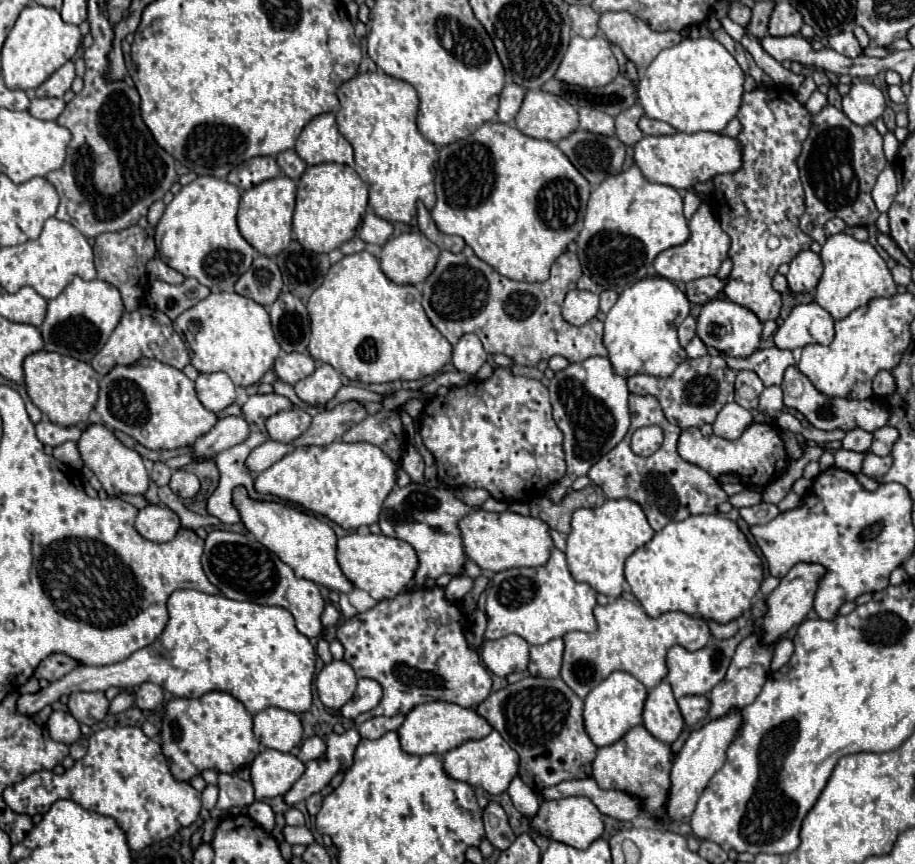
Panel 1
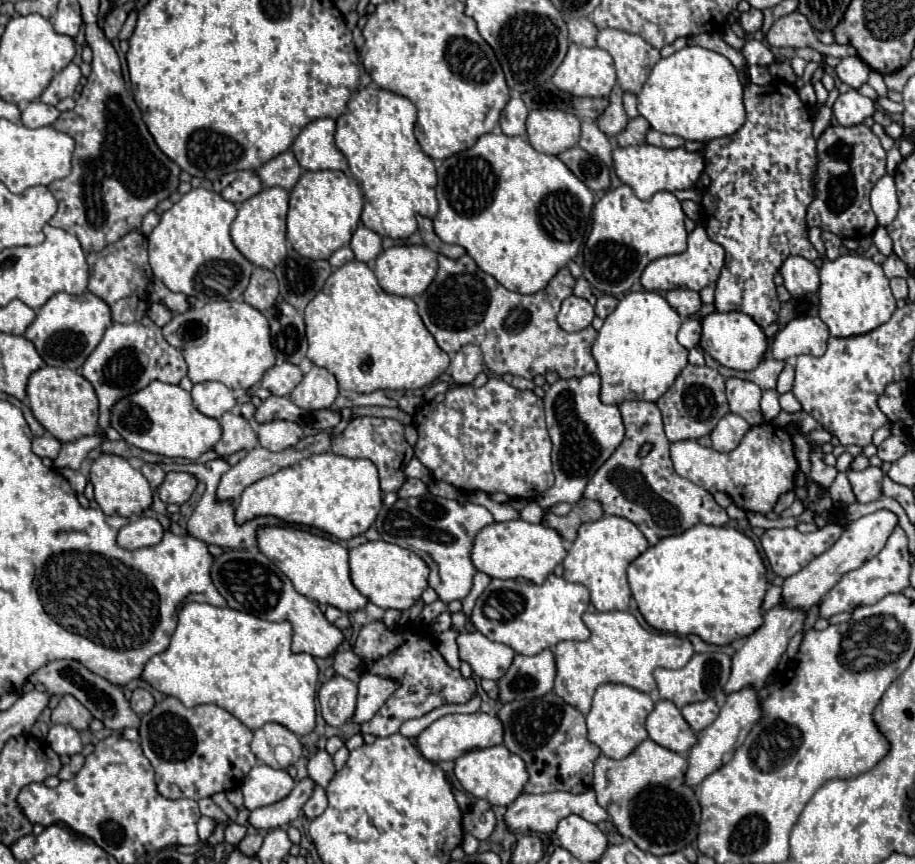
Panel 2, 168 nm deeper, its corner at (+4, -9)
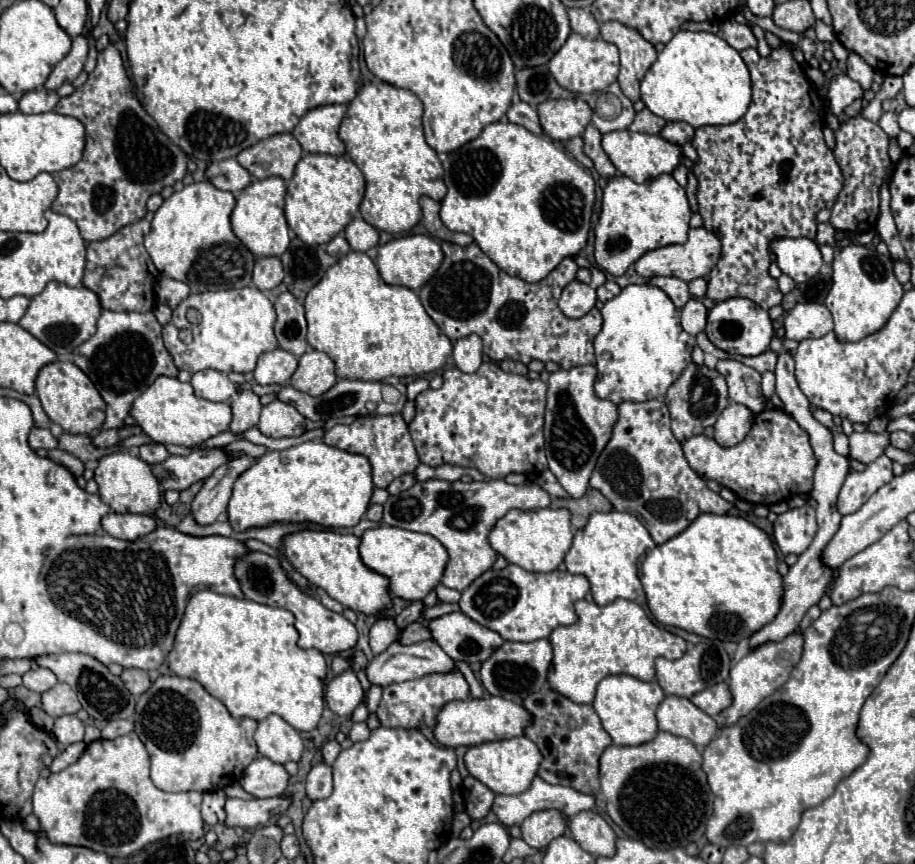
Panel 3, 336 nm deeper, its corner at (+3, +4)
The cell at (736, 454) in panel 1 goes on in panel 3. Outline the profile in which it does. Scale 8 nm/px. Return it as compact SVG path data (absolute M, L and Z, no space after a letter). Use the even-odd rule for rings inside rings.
M764 409L752 423L750 433L734 447L720 447L706 435L690 437L682 443L688 465L704 479L714 479L732 489L740 499L754 505L772 505L812 489L816 459L808 435L782 409Z

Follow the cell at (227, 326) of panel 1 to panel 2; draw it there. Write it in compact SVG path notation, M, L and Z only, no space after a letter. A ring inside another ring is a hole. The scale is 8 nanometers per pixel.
M207 302L201 308L175 314L173 320L163 326L163 338L169 344L181 344L181 352L189 366L187 378L193 384L217 380L229 390L247 390L257 384L263 372L275 364L269 322L247 302Z

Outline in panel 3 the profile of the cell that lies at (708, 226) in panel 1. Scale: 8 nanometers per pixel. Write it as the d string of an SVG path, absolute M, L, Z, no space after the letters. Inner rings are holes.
M698 227L698 229L690 229L688 241L684 245L658 247L658 249L652 249L646 255L642 255L636 261L636 273L646 279L652 279L656 275L672 275L682 281L692 281L698 277L706 277L712 271L712 267L716 265L718 257L720 257L720 239L714 233L710 233L708 229Z

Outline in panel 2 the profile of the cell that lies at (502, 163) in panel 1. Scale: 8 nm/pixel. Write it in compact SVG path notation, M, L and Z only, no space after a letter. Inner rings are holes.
M489 132L473 148L435 164L439 174L435 234L447 244L463 246L477 266L507 290L535 294L577 256L591 220L593 192L557 156L537 152L525 138Z

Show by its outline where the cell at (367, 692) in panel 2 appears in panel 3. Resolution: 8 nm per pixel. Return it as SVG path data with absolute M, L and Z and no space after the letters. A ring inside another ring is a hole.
M434 639L422 641L422 643L414 643L414 645L402 645L398 641L394 641L384 653L374 655L374 659L366 665L366 677L372 685L392 685L392 683L402 683L408 679L418 679L424 677L428 673L446 673L454 669L454 661L440 649L440 645Z

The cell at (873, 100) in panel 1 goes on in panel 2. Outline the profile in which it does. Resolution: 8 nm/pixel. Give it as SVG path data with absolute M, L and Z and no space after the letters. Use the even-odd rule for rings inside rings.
M857 90L839 94L839 98L833 104L833 116L841 126L861 124L867 116L873 116L873 112L875 112L875 102L859 94Z

